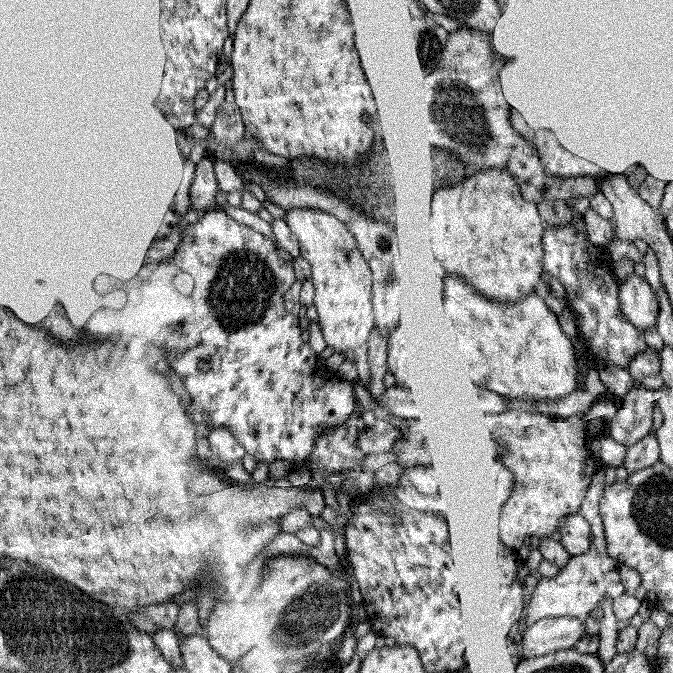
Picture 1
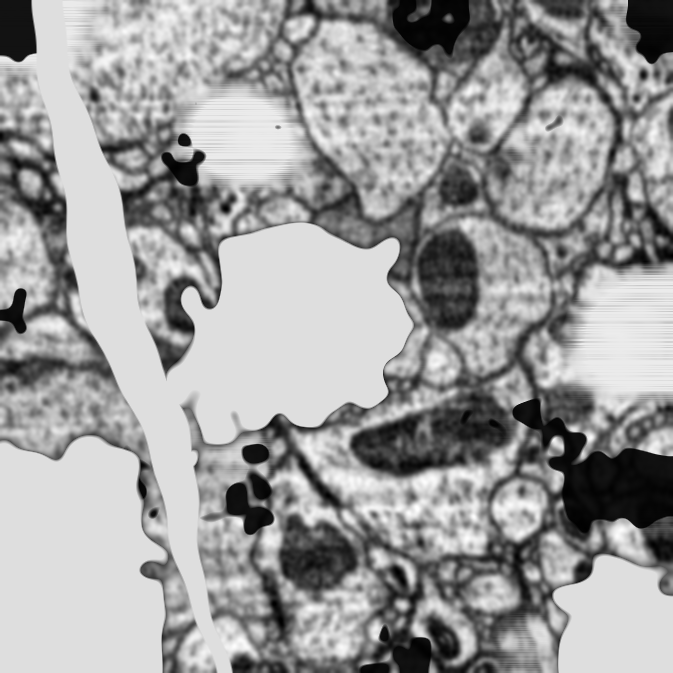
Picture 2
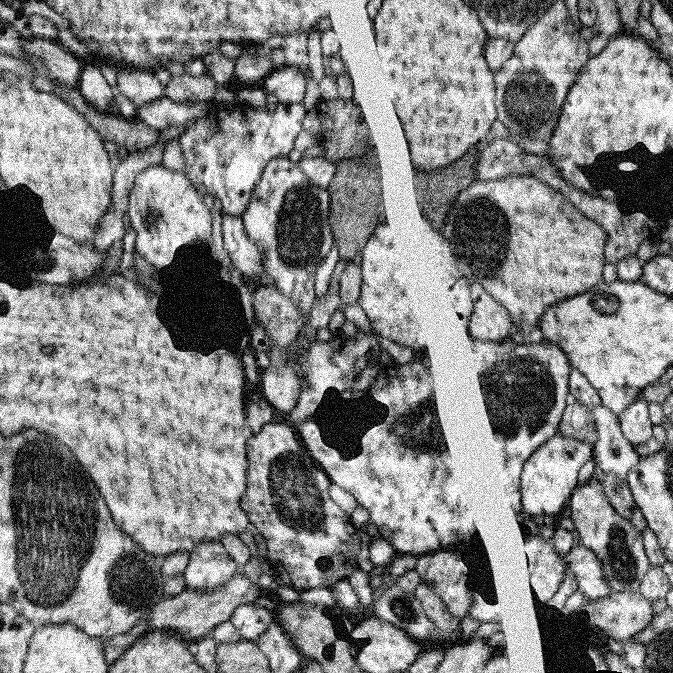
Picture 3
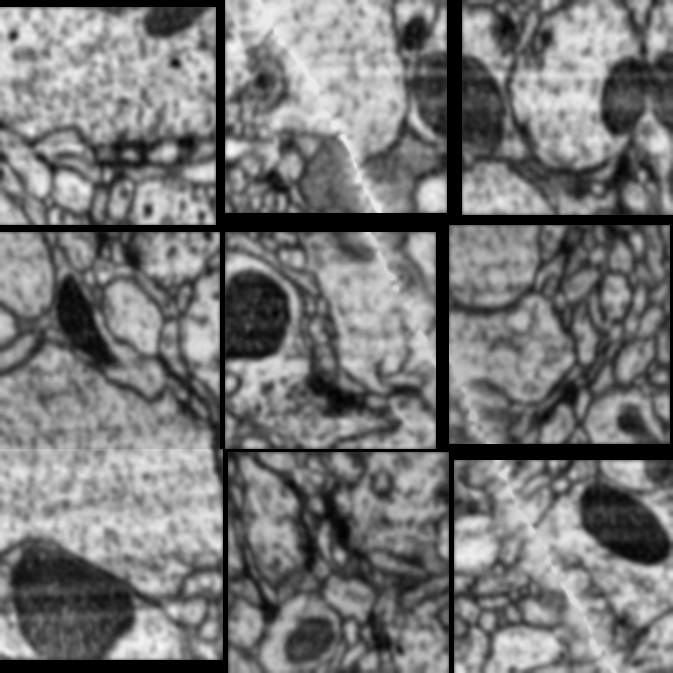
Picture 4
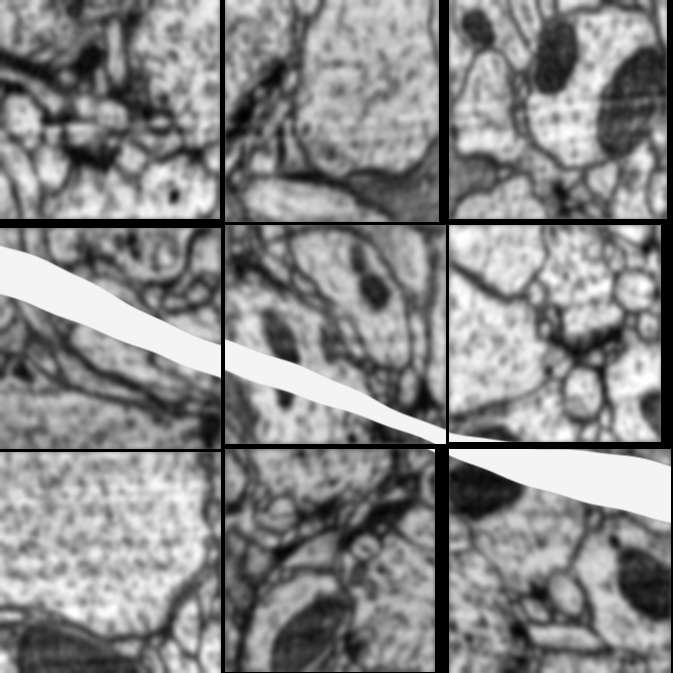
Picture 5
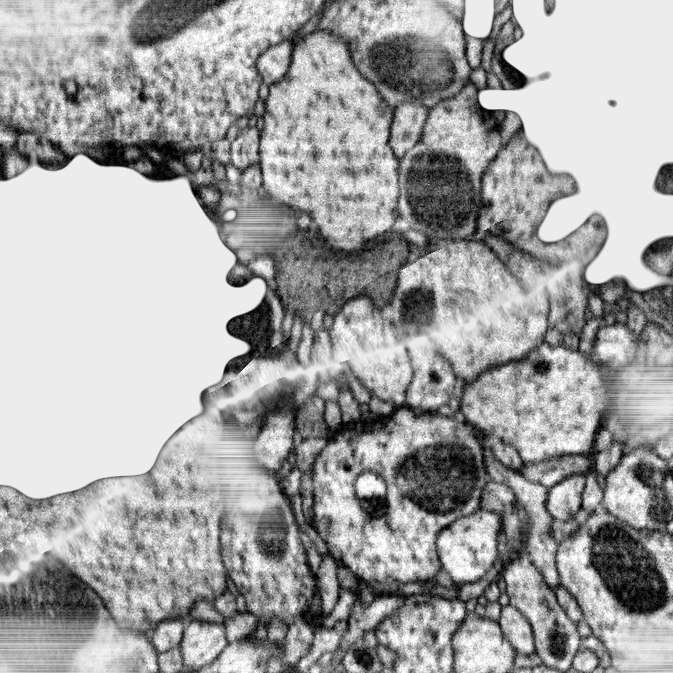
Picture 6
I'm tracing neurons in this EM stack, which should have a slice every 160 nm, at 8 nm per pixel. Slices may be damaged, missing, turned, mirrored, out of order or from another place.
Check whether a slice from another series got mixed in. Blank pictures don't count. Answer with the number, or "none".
none

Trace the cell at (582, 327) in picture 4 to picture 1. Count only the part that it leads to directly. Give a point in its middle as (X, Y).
(591, 291)

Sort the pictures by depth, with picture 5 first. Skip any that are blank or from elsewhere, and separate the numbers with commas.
5, 1, 4, 6, 3, 2

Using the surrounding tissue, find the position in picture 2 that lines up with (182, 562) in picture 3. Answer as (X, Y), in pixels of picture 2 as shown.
(177, 635)

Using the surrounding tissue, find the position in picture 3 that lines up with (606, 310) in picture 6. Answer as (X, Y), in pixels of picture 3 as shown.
(665, 251)

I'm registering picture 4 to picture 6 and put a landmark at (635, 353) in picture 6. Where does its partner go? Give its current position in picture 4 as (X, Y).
(627, 298)

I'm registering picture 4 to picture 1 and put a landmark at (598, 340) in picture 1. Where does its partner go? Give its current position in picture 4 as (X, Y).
(573, 336)

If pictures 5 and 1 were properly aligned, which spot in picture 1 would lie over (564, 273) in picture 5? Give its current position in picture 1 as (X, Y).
(569, 277)

